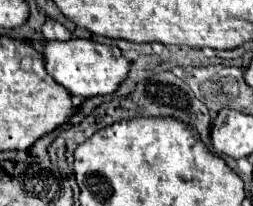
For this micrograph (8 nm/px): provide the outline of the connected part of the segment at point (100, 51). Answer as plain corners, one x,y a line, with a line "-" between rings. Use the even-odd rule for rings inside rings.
72,38
68,42
46,42
44,60
48,74
62,84
70,94
80,98
92,98
102,94
114,94
118,86
128,78
132,62
116,46
98,44
92,40

